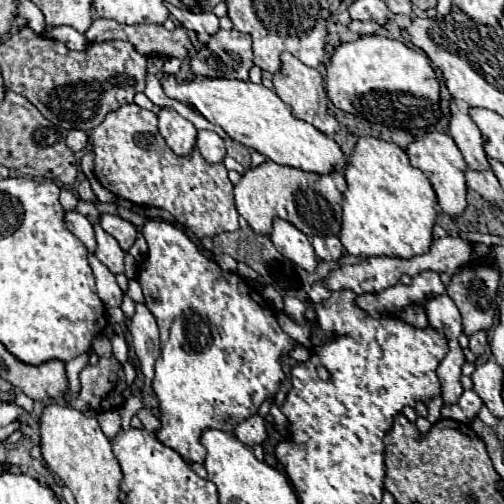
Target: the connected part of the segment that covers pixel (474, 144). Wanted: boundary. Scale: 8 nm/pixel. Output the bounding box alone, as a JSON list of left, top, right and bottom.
[450,102,490,170]

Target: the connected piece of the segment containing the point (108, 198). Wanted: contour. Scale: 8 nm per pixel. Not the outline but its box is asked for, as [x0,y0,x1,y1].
[90,178,115,202]

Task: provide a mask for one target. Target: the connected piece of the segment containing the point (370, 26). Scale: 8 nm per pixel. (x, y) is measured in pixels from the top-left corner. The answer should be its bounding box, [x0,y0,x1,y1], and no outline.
[348,20,380,36]

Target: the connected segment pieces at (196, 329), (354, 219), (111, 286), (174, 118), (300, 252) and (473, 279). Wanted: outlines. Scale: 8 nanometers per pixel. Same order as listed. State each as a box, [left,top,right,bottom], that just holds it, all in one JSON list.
[[138,218,298,464],[340,138,436,258],[88,254,124,308],[158,108,198,156],[270,218,318,272],[446,244,500,336]]

